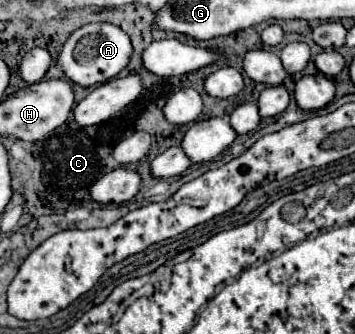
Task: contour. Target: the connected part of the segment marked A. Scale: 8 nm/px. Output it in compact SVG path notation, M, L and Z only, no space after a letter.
M89 23L73 31L71 37L63 43L57 57L57 67L65 73L65 77L71 83L79 87L93 87L97 83L113 79L129 63L129 55L131 55L131 41L121 27L111 23Z

